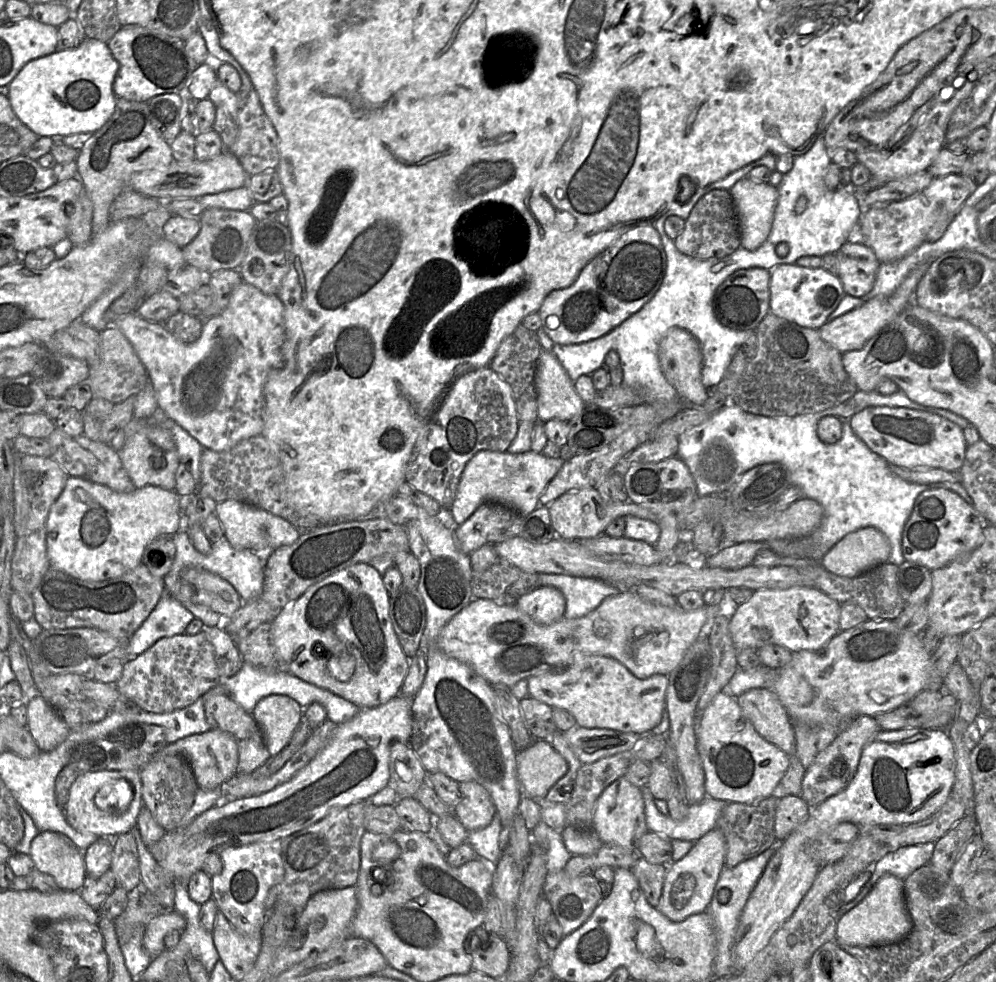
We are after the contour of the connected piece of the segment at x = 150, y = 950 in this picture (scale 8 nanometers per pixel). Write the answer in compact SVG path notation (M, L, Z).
M164 911L154 916L143 927L143 946L151 958L158 957L166 948L164 937L167 933L182 931L186 926L185 918L176 911Z

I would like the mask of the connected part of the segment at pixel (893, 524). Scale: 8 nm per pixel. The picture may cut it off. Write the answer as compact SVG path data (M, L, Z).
M841 419L842 436L833 444L822 442L817 434L813 438L813 451L821 460L809 468L809 476L817 480L817 488L809 487L806 497L816 500L824 510L820 526L806 537L807 557L814 561L822 558L846 535L861 528L873 527L889 540L891 553L888 561L900 566L905 558L902 553L902 533L917 497L928 489L945 488L961 496L968 504L973 499L960 482L918 484L907 482L894 474L889 463L872 452L854 433L849 419Z

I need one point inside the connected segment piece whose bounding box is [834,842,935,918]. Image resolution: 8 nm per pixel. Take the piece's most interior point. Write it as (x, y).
(902, 862)

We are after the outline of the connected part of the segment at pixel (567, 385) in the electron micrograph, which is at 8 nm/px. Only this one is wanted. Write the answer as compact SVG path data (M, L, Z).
M542 350L537 359L534 382L541 423L551 419L569 421L586 405L557 357L549 351Z

